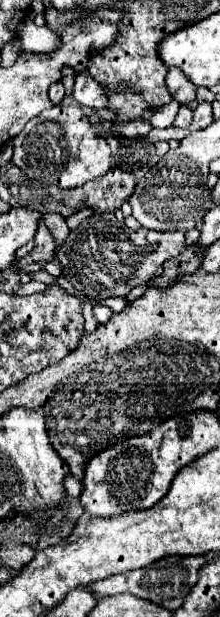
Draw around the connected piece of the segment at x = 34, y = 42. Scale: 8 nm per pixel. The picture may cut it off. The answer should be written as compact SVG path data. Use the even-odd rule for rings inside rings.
M29 16L19 25L17 33L23 44L23 50L29 50L29 52L49 52L59 46L57 34L53 30L49 30L47 26L43 26L43 28L35 26Z

